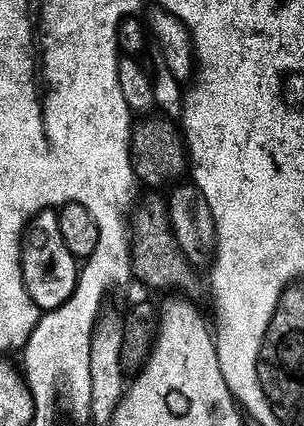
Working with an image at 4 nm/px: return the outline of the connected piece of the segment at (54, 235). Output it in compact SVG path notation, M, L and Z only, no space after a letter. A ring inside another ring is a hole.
M54 210L38 211L27 224L21 236L21 266L25 289L40 312L56 311L74 293L75 282L79 279L79 267L61 237Z

